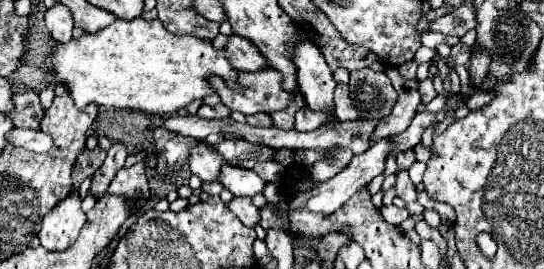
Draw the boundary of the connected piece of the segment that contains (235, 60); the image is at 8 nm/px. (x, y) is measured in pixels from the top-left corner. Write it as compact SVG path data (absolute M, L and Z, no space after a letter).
M230 35L228 43L224 45L224 55L230 61L230 65L240 71L252 71L252 69L262 69L264 65L264 57L260 57L260 51L244 37L238 35Z

